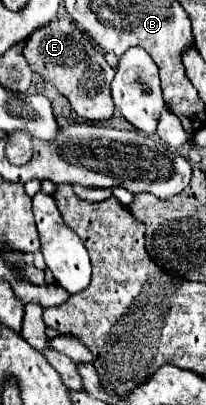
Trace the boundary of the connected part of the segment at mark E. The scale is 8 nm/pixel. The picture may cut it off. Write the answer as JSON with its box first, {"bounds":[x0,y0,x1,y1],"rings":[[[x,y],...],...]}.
{"bounds":[24,18,116,120],"rings":[[[58,18],[36,30],[26,42],[24,52],[30,68],[44,80],[52,82],[70,100],[70,106],[78,116],[86,120],[108,120],[114,114],[110,82],[116,70],[104,60],[100,52],[96,52],[96,56],[86,56],[84,52],[88,44],[90,42],[84,38],[84,34],[68,18]]]}

